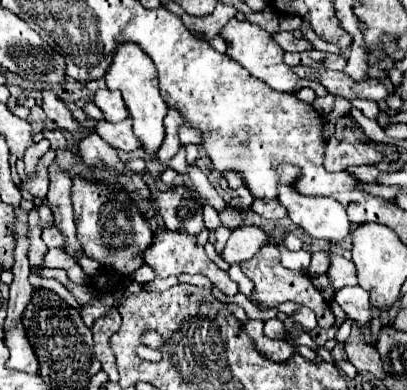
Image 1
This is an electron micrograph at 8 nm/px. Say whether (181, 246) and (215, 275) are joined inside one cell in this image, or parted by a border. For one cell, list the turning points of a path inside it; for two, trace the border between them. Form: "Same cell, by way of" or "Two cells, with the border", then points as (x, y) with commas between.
Same cell, by way of (196, 258)

